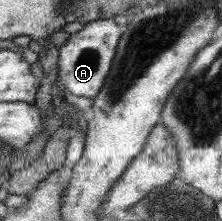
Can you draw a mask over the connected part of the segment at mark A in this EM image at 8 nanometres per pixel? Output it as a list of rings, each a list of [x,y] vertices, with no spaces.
[[[97,19],[84,24],[81,31],[69,34],[69,38],[58,49],[58,84],[73,96],[93,98],[100,92],[112,67],[117,45],[123,35],[122,25],[117,19]]]

